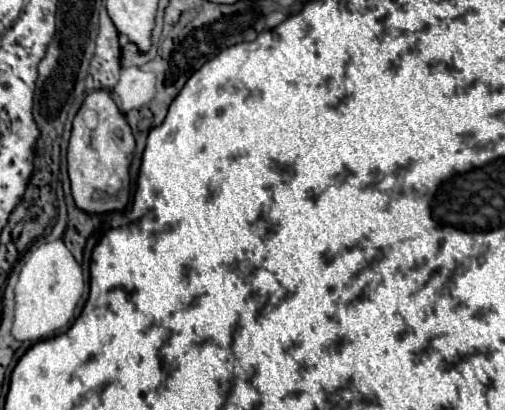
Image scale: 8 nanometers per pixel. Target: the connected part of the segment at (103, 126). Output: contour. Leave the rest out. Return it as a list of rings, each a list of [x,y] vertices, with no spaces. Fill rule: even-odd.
[[[96,89],[86,95],[82,107],[78,109],[72,121],[72,135],[68,143],[68,175],[72,183],[72,195],[76,205],[86,213],[104,213],[104,211],[122,211],[128,203],[130,177],[128,165],[134,153],[132,129],[124,113],[116,107],[108,89]],[[84,111],[94,111],[96,121],[86,123]],[[116,129],[124,135],[116,137]]]

